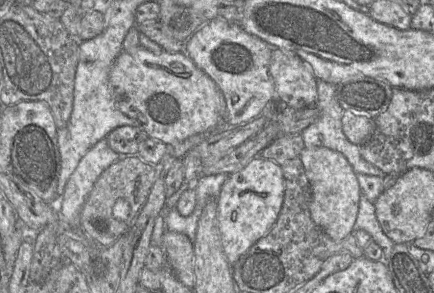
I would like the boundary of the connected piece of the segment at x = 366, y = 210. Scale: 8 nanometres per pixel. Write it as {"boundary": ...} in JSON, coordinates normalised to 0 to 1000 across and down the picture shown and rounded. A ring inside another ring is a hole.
{"boundary":[[[839,666],[829,672],[827,717],[816,785],[839,785],[882,850],[882,887],[901,877],[910,829],[885,795],[866,741],[864,700]]]}

